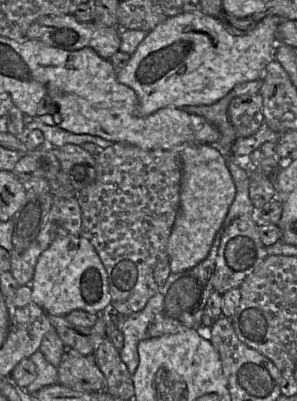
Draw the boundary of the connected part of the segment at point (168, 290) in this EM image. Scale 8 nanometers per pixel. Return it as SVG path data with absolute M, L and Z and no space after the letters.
M222 231L216 236L206 259L191 269L179 273L171 272L162 288L148 300L141 311L122 318L120 332L123 335L124 344L119 354L131 375L139 365L137 345L140 341L187 329L199 330L204 327L202 326L202 316L206 302L214 291L213 274L221 233Z

